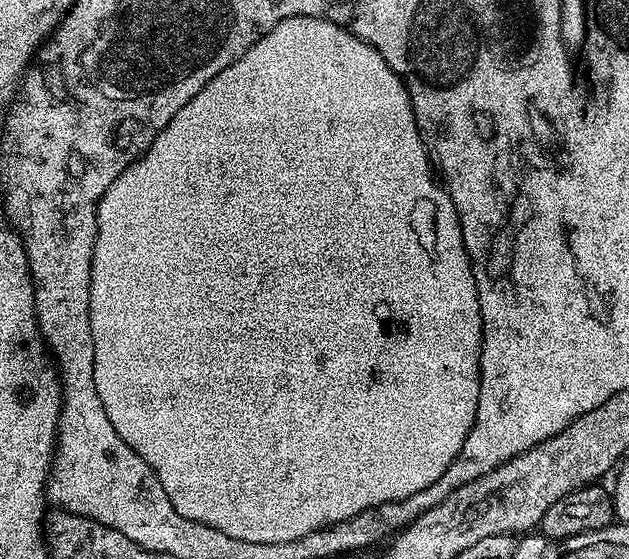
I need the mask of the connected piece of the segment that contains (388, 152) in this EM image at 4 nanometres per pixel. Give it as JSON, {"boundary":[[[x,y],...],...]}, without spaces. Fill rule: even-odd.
{"boundary":[[[287,17],[287,18],[286,18],[286,19],[282,19],[282,20],[281,20],[281,21],[279,21],[279,22],[278,22],[278,24],[276,24],[276,25],[275,25],[275,27],[274,27],[274,28],[272,28],[272,29],[271,29],[271,31],[270,31],[270,32],[269,32],[269,33],[268,33],[268,34],[267,34],[267,35],[265,35],[265,36],[264,36],[264,37],[263,37],[263,38],[262,38],[262,39],[258,39],[258,43],[254,43],[254,44],[253,44],[253,45],[252,45],[252,46],[250,46],[250,48],[248,48],[248,49],[247,49],[247,51],[246,51],[246,52],[245,52],[245,53],[243,53],[243,55],[242,55],[242,56],[241,56],[241,57],[240,57],[240,58],[238,58],[238,59],[237,59],[237,60],[236,60],[236,62],[234,62],[234,64],[233,64],[233,65],[231,65],[231,66],[230,66],[230,67],[226,67],[226,71],[222,71],[222,72],[221,72],[221,73],[219,73],[219,74],[218,74],[218,75],[214,75],[214,79],[210,79],[210,80],[209,80],[209,81],[208,81],[208,82],[207,82],[207,83],[206,83],[206,87],[202,87],[202,91],[198,91],[198,95],[194,95],[194,99],[190,99],[190,103],[186,103],[186,107],[182,107],[182,111],[178,111],[178,115],[174,115],[174,119],[170,119],[170,123],[166,123],[166,127],[162,127],[162,131],[161,131],[161,132],[160,132],[160,133],[159,133],[159,135],[158,135],[158,136],[156,136],[156,138],[155,138],[155,139],[154,139],[154,143],[153,143],[153,144],[152,144],[152,146],[150,146],[150,148],[148,148],[148,149],[147,149],[147,151],[145,151],[145,153],[144,153],[144,154],[143,154],[143,155],[142,155],[142,156],[140,156],[140,157],[138,157],[138,158],[136,158],[136,160],[135,160],[135,161],[133,161],[133,162],[132,162],[132,164],[131,164],[131,165],[129,165],[129,166],[128,166],[128,168],[127,168],[127,169],[124,169],[124,170],[123,170],[123,171],[122,171],[122,175],[118,175],[118,179],[114,179],[114,183],[110,183],[110,187],[109,187],[109,188],[108,188],[108,190],[107,190],[107,191],[105,191],[105,192],[104,192],[104,194],[103,194],[103,195],[102,195],[102,199],[101,199],[101,200],[100,200],[100,202],[99,202],[99,203],[98,203],[98,211],[97,211],[97,212],[96,212],[96,222],[95,222],[95,224],[94,224],[94,236],[93,236],[93,239],[92,239],[92,282],[91,282],[91,283],[90,283],[90,335],[91,335],[91,336],[92,336],[92,342],[93,342],[93,343],[94,343],[94,387],[95,387],[95,389],[96,389],[96,390],[97,390],[97,391],[98,391],[98,399],[102,399],[102,407],[106,407],[106,419],[110,419],[110,427],[114,427],[114,431],[118,431],[118,435],[122,435],[122,439],[123,439],[123,440],[124,440],[124,441],[125,441],[125,443],[126,443],[126,444],[128,444],[128,446],[129,446],[129,447],[130,447],[130,448],[131,448],[131,449],[132,449],[132,450],[134,450],[134,451],[135,451],[135,453],[137,453],[137,454],[138,454],[138,456],[140,456],[140,457],[141,457],[141,458],[142,458],[142,460],[143,460],[143,461],[144,461],[144,462],[146,462],[146,464],[147,464],[147,465],[149,465],[149,467],[151,467],[151,468],[152,468],[152,470],[153,470],[153,471],[154,471],[154,475],[158,475],[158,483],[162,483],[162,491],[166,491],[166,495],[167,495],[167,496],[168,496],[168,498],[169,498],[169,499],[170,499],[170,503],[174,503],[174,511],[178,511],[178,515],[182,515],[182,516],[183,516],[183,517],[184,517],[184,518],[185,518],[185,519],[187,519],[187,520],[188,520],[188,521],[193,521],[193,522],[194,522],[194,523],[202,523],[202,524],[203,524],[203,525],[205,525],[205,526],[206,526],[206,527],[214,527],[214,531],[222,531],[222,535],[230,535],[230,539],[242,539],[242,543],[261,543],[261,541],[263,541],[263,540],[264,540],[264,539],[287,539],[287,538],[288,538],[288,537],[297,537],[297,539],[298,539],[298,540],[300,540],[300,541],[301,541],[301,540],[302,540],[302,539],[303,539],[303,537],[305,537],[305,536],[306,536],[306,535],[310,535],[310,534],[311,534],[311,533],[317,533],[317,531],[318,531],[318,530],[319,530],[319,529],[328,529],[328,528],[329,528],[329,527],[337,527],[337,526],[338,526],[338,525],[339,525],[339,524],[341,524],[341,522],[343,522],[343,521],[345,521],[345,520],[346,520],[346,518],[348,518],[348,513],[356,513],[356,512],[358,512],[358,510],[360,510],[360,508],[362,508],[362,506],[363,506],[363,505],[374,505],[374,504],[375,504],[375,503],[376,503],[376,500],[377,500],[377,499],[387,499],[387,498],[388,498],[388,497],[400,497],[400,496],[402,496],[402,495],[403,495],[403,494],[404,494],[404,493],[405,493],[405,492],[406,492],[406,491],[414,491],[414,490],[416,490],[416,489],[421,489],[421,488],[422,488],[422,486],[421,486],[421,485],[418,485],[418,483],[416,483],[416,481],[424,481],[424,473],[430,473],[430,467],[432,467],[432,463],[434,463],[434,461],[436,461],[436,457],[438,457],[438,451],[440,451],[440,447],[442,447],[442,443],[444,443],[444,433],[446,433],[446,429],[444,429],[444,425],[442,425],[442,413],[444,413],[444,395],[448,395],[448,393],[452,393],[452,391],[456,391],[456,389],[462,389],[462,387],[466,387],[466,385],[472,385],[472,383],[470,383],[470,379],[468,379],[468,377],[472,377],[472,339],[474,339],[474,337],[478,337],[478,324],[479,324],[479,321],[475,321],[475,320],[474,320],[474,291],[473,291],[473,289],[472,289],[472,285],[473,285],[473,276],[472,276],[472,275],[471,275],[471,271],[472,271],[472,268],[471,268],[471,267],[470,267],[470,263],[469,263],[469,262],[468,262],[468,256],[467,256],[467,255],[466,255],[466,251],[465,251],[465,250],[464,250],[464,240],[463,240],[463,239],[462,239],[462,235],[461,235],[461,234],[460,234],[460,227],[459,227],[459,224],[456,224],[456,223],[454,223],[454,222],[455,222],[455,221],[456,221],[456,220],[457,220],[457,215],[456,215],[456,210],[455,210],[455,209],[453,209],[453,207],[452,207],[452,201],[451,201],[451,200],[450,200],[450,199],[449,199],[449,198],[448,198],[448,195],[447,195],[447,192],[445,192],[445,190],[444,190],[444,189],[443,189],[443,188],[441,188],[441,186],[440,186],[440,185],[439,185],[439,184],[438,184],[438,181],[437,181],[437,178],[436,178],[436,177],[435,177],[435,176],[434,176],[434,173],[433,173],[433,177],[434,177],[434,178],[432,178],[432,173],[431,173],[431,172],[432,172],[432,173],[433,173],[433,170],[432,170],[432,169],[431,169],[431,168],[430,168],[430,154],[429,154],[429,152],[428,152],[428,150],[427,150],[427,148],[426,148],[426,146],[425,146],[425,144],[424,144],[424,138],[423,138],[423,137],[421,137],[421,136],[420,136],[420,129],[419,129],[419,128],[418,128],[418,126],[417,126],[417,125],[416,125],[416,120],[415,120],[415,119],[414,119],[414,111],[413,111],[413,110],[412,110],[412,100],[411,100],[411,99],[410,99],[410,95],[409,95],[409,94],[408,94],[408,87],[407,87],[407,85],[405,85],[405,83],[404,83],[404,79],[403,79],[403,77],[401,77],[401,76],[400,76],[400,74],[398,74],[398,73],[396,73],[396,72],[394,72],[394,71],[393,71],[393,70],[392,70],[392,68],[391,68],[391,67],[389,67],[389,65],[388,65],[388,64],[387,64],[387,63],[386,63],[386,59],[385,59],[385,58],[384,58],[384,56],[383,56],[383,55],[382,55],[382,54],[380,54],[380,52],[379,52],[379,51],[378,51],[378,50],[376,50],[376,49],[375,49],[375,48],[374,48],[374,46],[372,46],[372,45],[367,45],[367,43],[365,43],[365,41],[363,41],[363,40],[362,40],[362,39],[358,39],[358,38],[357,38],[357,37],[355,37],[355,35],[354,35],[354,34],[352,34],[352,33],[351,33],[351,31],[350,31],[350,30],[349,30],[349,29],[343,29],[343,27],[341,27],[341,26],[340,26],[340,25],[335,25],[335,23],[334,23],[334,22],[333,22],[333,21],[328,21],[328,20],[326,20],[326,19],[325,19],[325,18],[324,18],[324,17]]]}

